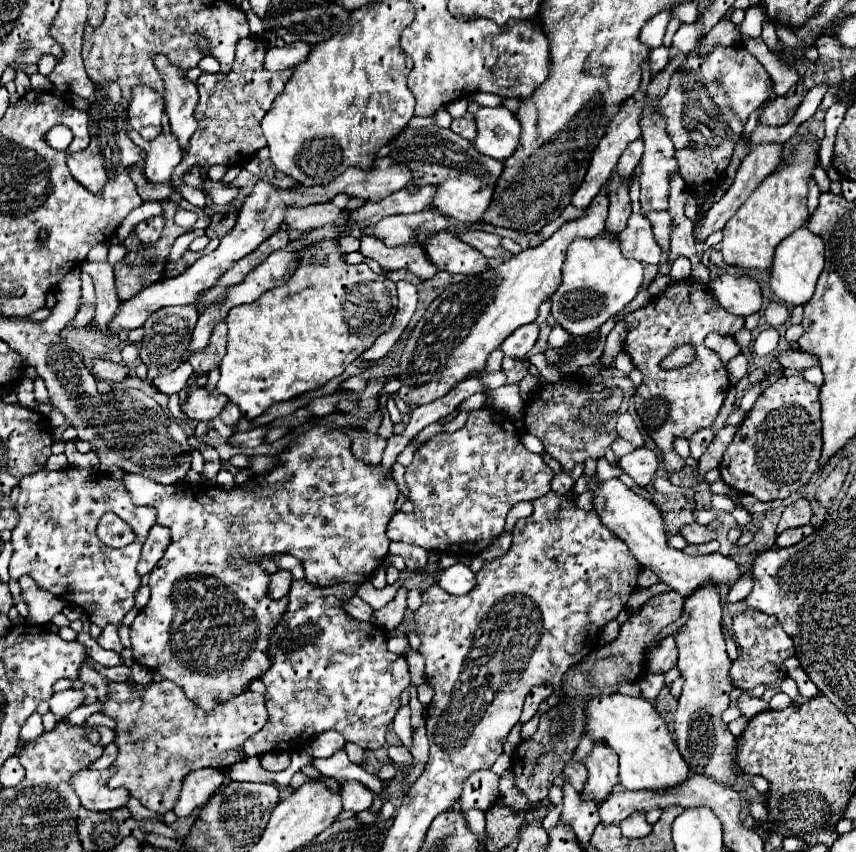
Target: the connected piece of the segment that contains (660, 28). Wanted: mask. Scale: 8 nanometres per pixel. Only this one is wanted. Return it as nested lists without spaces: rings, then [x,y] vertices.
[[[672,7],[660,11],[658,15],[654,15],[646,25],[644,25],[644,31],[640,33],[640,41],[646,45],[646,47],[656,47],[656,45],[662,45],[662,39],[664,39],[664,31],[666,31],[666,25],[672,17]]]

